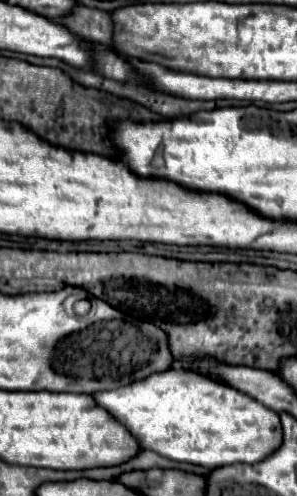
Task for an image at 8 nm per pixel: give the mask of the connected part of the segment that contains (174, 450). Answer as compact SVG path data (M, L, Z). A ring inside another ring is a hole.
M161 371L145 377L145 381L133 381L121 389L93 393L95 403L105 409L115 421L119 421L139 443L141 449L155 451L161 457L201 465L207 469L223 467L229 463L255 463L265 459L281 445L281 423L279 415L253 397L229 389L229 385L217 383L209 377L201 377L191 371Z

